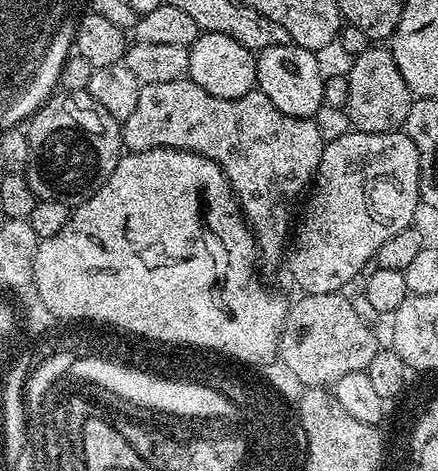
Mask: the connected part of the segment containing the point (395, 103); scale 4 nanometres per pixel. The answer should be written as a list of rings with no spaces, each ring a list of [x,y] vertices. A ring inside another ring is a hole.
[[[381,44],[370,45],[369,49],[354,57],[349,63],[347,77],[349,79],[349,91],[347,92],[347,104],[345,109],[349,112],[349,119],[353,125],[353,130],[362,130],[368,134],[392,134],[400,131],[407,120],[407,112],[414,102],[414,95],[411,93],[409,85],[403,80],[403,72],[399,72],[399,64],[395,64],[395,56],[392,49],[385,50]]]

